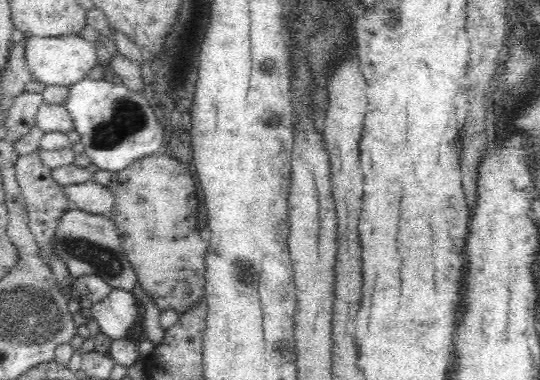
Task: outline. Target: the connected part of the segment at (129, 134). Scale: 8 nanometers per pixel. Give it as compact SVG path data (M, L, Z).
M86 76L69 86L67 99L62 105L70 113L73 128L80 135L79 141L84 144L84 153L100 170L120 172L138 158L155 154L165 140L166 131L156 120L156 113L149 105L148 99L142 93L130 90L124 83L115 84L105 79L92 80Z

